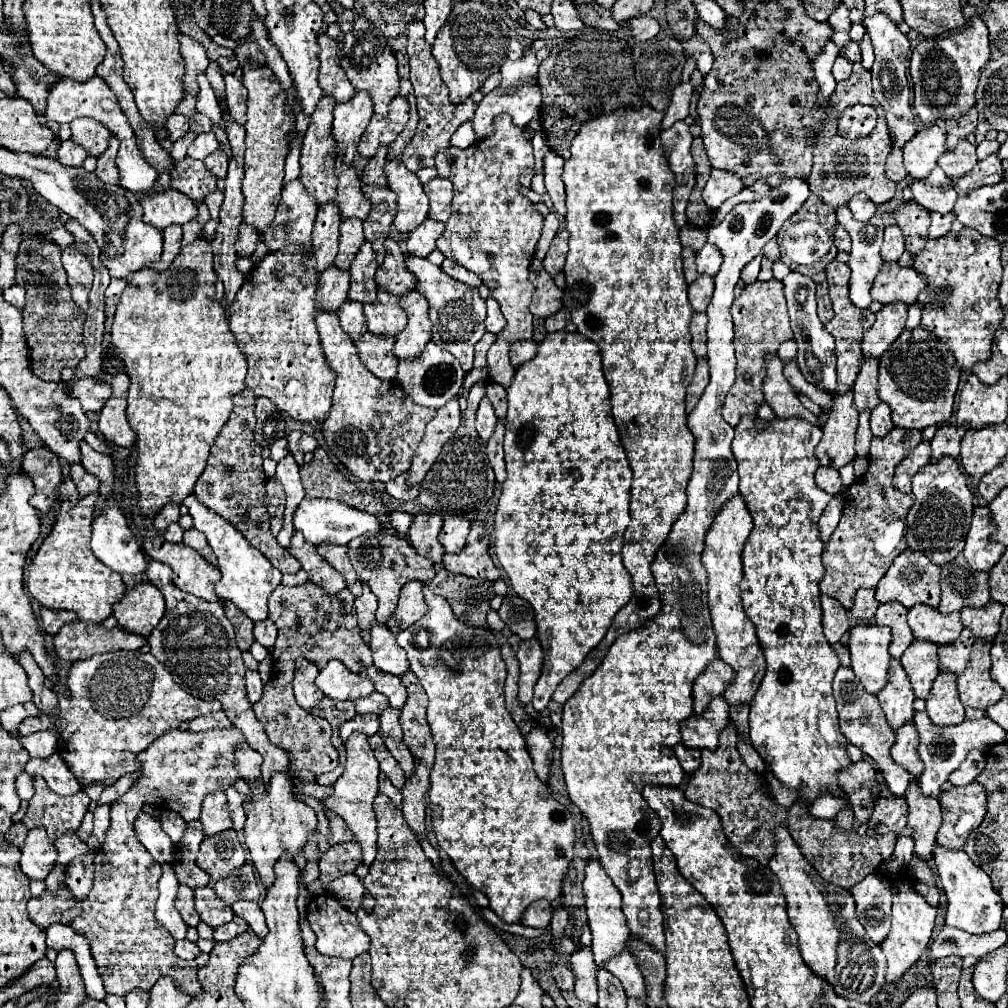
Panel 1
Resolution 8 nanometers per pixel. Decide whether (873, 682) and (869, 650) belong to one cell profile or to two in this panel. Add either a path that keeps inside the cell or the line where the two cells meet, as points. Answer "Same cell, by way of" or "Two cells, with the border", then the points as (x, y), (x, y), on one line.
Same cell, by way of (869, 668)

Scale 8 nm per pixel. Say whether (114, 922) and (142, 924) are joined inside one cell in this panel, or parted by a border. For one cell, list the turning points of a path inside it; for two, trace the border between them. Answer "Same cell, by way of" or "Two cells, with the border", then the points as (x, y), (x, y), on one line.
Same cell, by way of (128, 927)

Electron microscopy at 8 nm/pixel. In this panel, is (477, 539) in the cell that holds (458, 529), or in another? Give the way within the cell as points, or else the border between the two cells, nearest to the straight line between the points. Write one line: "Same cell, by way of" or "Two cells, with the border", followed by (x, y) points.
Two cells, with the border (445, 553), (457, 554), (458, 552), (462, 552), (462, 549), (466, 547), (468, 534), (471, 530), (471, 523)

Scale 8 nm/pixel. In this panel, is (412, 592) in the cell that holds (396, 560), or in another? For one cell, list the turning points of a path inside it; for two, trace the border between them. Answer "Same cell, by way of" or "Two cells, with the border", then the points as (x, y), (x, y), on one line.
Two cells, with the border (387, 625), (388, 620), (390, 620), (398, 605), (402, 588), (411, 581), (422, 582), (425, 585)

